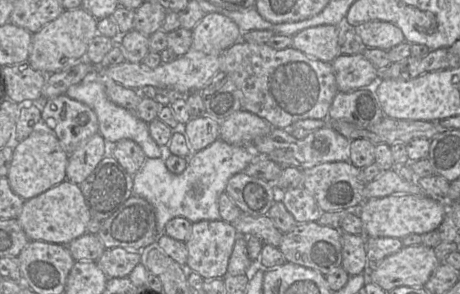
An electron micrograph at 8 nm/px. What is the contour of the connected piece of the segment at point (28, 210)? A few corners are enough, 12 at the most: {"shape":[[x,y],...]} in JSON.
{"shape":[[64,180],[25,200],[17,219],[29,240],[68,245],[91,214]]}

